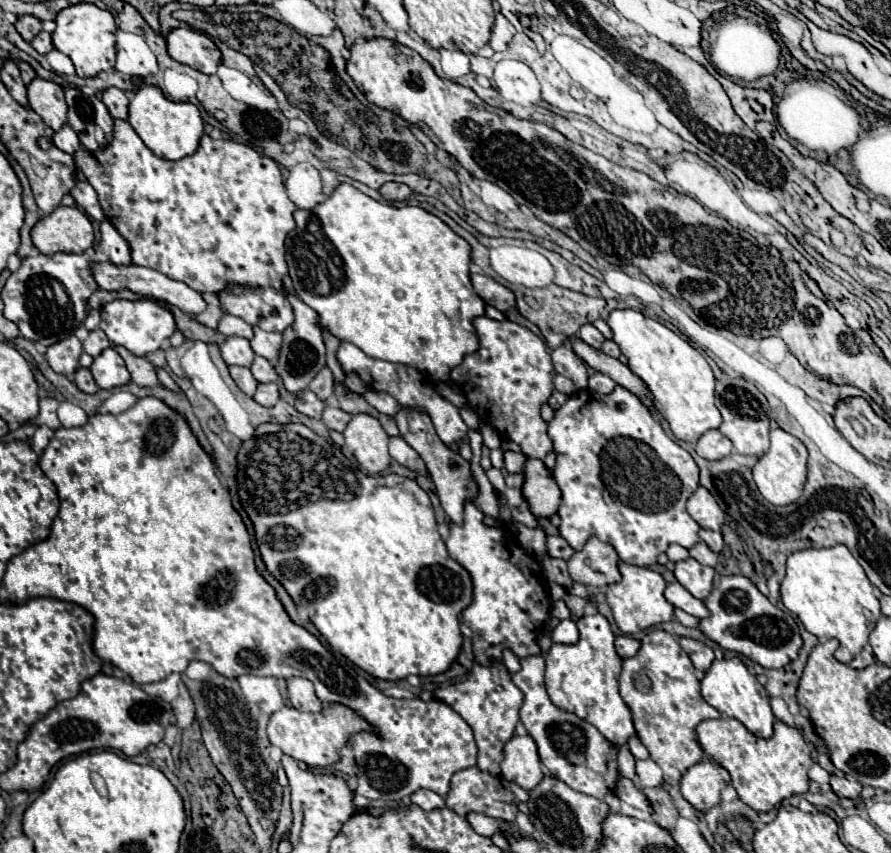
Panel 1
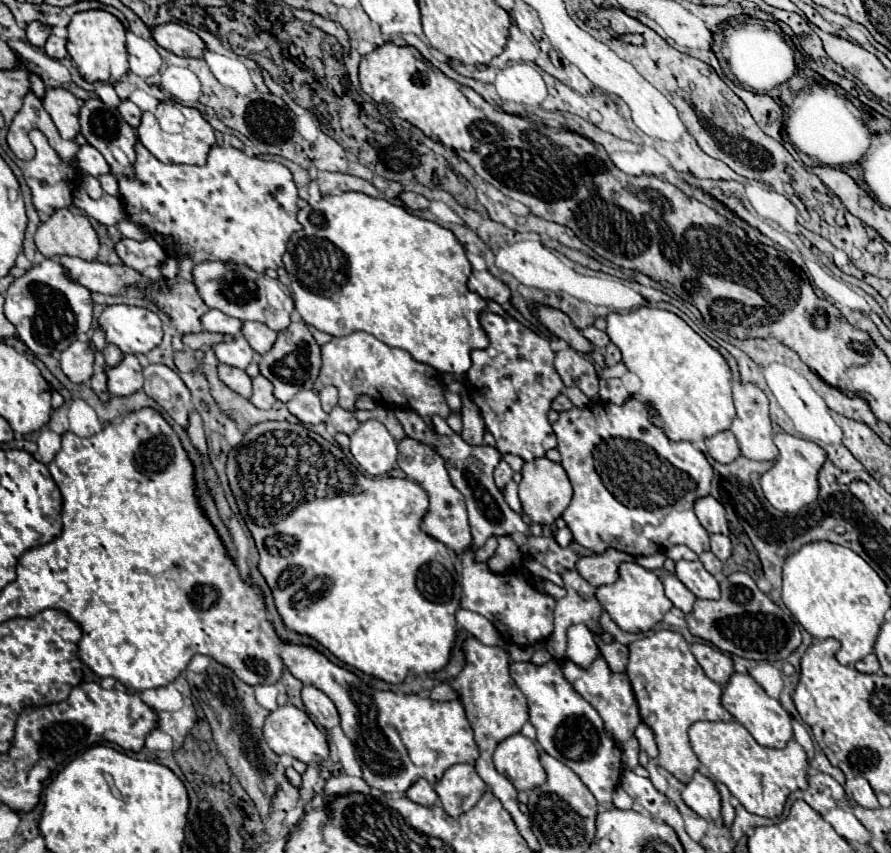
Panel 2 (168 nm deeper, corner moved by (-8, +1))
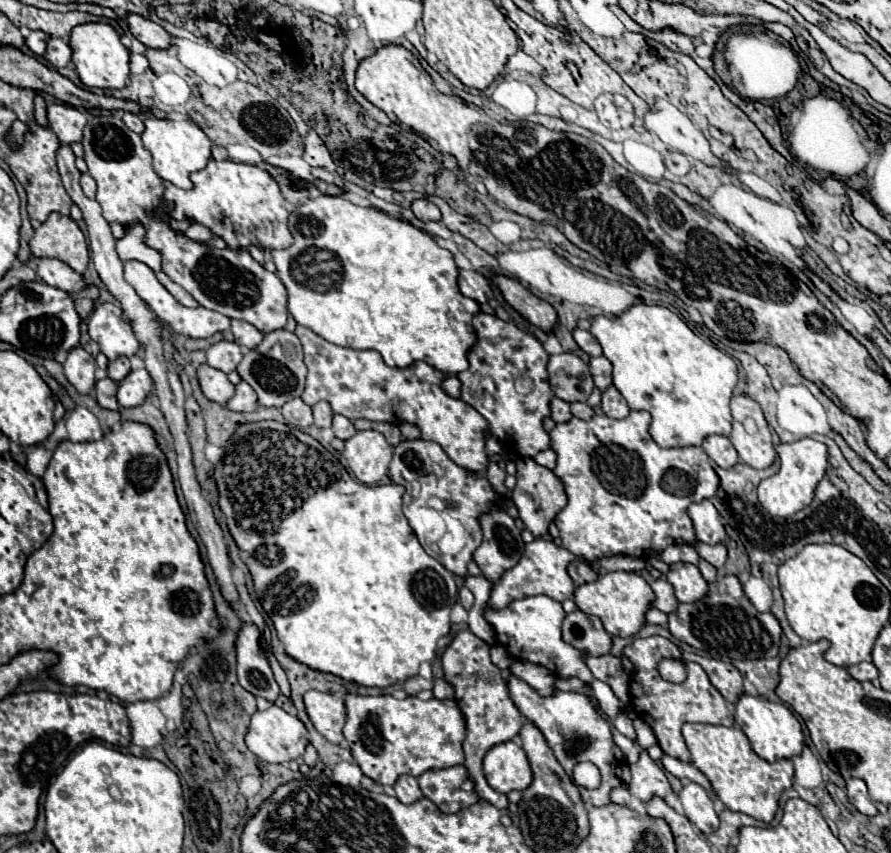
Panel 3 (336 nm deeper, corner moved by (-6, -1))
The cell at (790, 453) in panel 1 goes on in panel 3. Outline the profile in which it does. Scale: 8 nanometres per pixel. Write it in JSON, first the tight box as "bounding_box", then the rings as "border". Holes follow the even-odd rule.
{"bounding_box":[758,438,826,516],"border":[[[804,438],[792,444],[778,444],[776,450],[782,462],[780,472],[758,484],[758,500],[772,516],[792,516],[794,512],[806,508],[812,502],[814,488],[826,474],[826,446],[822,442]]]}

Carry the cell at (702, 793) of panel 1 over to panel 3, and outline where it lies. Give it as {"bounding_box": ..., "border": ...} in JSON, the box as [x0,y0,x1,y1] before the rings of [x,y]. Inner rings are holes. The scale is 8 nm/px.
{"bounding_box":[680,784,718,834],"border":[[[686,784],[680,792],[680,802],[686,818],[704,834],[718,830],[718,814],[714,812],[708,792],[700,784]]]}

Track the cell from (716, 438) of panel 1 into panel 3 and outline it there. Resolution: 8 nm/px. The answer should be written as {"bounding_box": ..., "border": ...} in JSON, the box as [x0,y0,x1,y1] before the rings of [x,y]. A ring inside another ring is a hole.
{"bounding_box":[702,436,738,468],"border":[[[708,436],[702,448],[720,468],[732,468],[738,462],[738,454],[726,436]]]}

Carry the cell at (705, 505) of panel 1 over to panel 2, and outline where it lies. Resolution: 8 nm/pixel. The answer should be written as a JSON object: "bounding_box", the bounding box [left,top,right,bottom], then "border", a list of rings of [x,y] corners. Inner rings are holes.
{"bounding_box":[694,496,728,536],"border":[[[704,496],[698,498],[694,504],[694,512],[700,520],[700,524],[708,530],[708,534],[726,534],[728,536],[728,520],[726,520],[726,512],[724,506],[712,498],[712,496]]]}

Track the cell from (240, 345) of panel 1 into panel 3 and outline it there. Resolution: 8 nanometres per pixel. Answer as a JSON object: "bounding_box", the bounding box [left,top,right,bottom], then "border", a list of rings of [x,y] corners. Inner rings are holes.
{"bounding_box":[206,340,242,374],"border":[[[222,340],[222,342],[218,342],[206,350],[206,360],[212,368],[228,374],[228,372],[236,370],[238,362],[242,360],[242,352],[240,352],[240,346],[236,342]]]}

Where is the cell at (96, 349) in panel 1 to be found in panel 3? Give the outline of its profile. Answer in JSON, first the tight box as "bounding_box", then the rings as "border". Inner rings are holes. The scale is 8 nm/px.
{"bounding_box":[108,356,130,382],"border":[[[120,356],[118,360],[110,362],[108,364],[108,376],[114,380],[114,382],[120,382],[124,380],[124,376],[130,372],[130,360],[126,356]]]}

